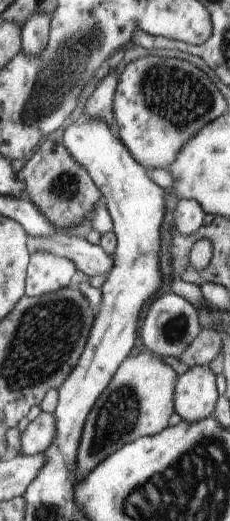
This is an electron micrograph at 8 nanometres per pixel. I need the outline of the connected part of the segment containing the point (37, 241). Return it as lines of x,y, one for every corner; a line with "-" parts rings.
63,231
42,237
26,235
26,249
29,255
46,252
66,258
75,265
76,270
89,278
93,275
105,275
112,265
112,256
105,254
99,245
90,244
85,238
68,235

